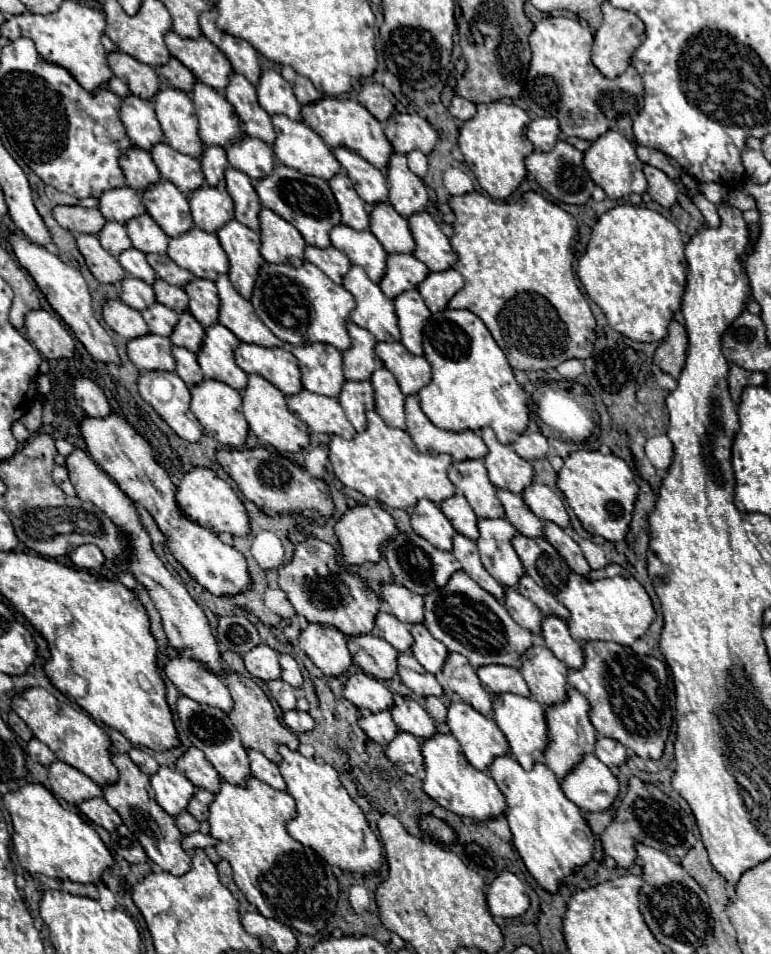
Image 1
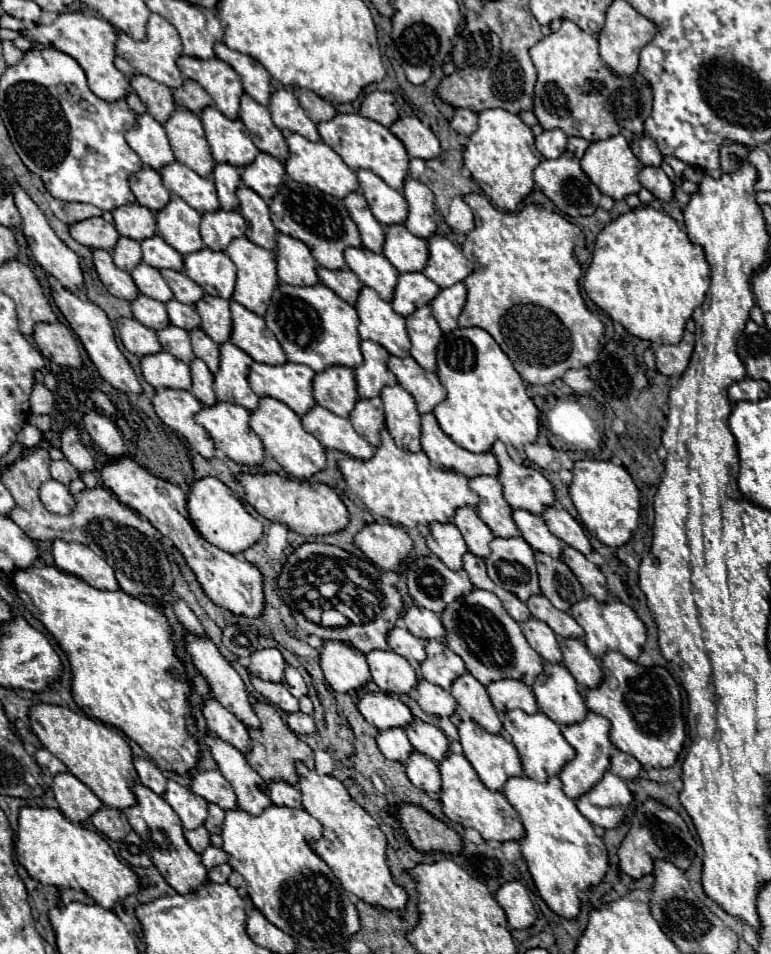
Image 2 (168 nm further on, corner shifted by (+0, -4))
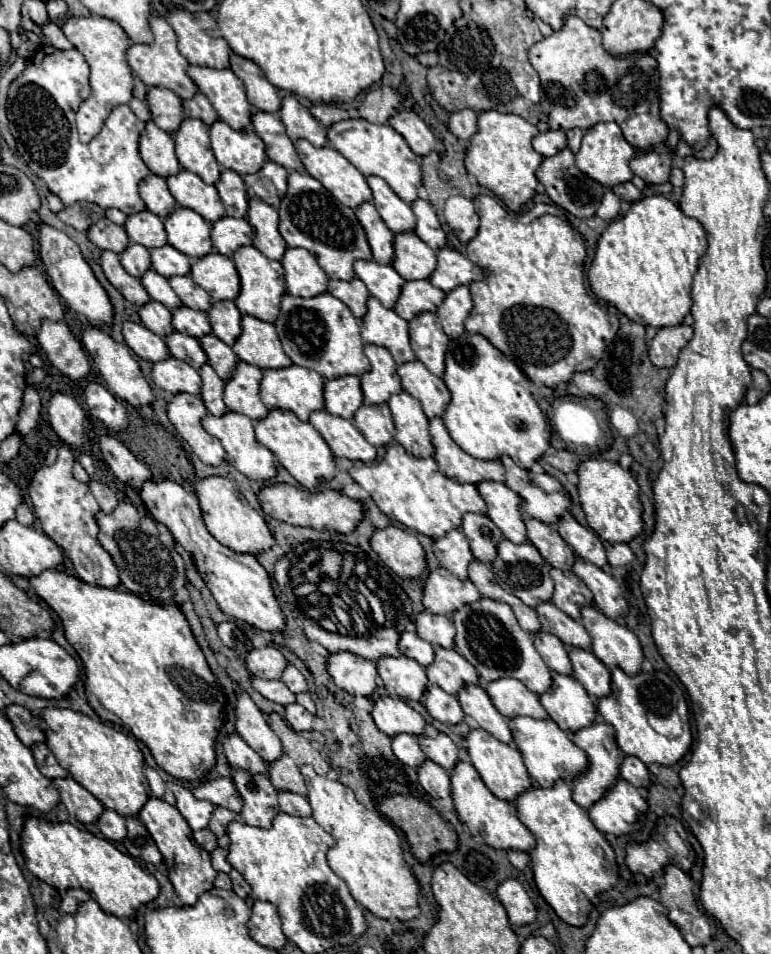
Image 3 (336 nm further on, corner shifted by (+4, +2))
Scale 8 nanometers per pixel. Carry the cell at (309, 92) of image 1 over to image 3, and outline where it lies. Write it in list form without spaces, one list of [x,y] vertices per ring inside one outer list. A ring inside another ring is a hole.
[[[313,103],[309,107],[311,115],[323,125],[323,127],[329,127],[337,121],[343,121],[343,119],[349,119],[349,113],[337,105],[327,105],[327,103]]]

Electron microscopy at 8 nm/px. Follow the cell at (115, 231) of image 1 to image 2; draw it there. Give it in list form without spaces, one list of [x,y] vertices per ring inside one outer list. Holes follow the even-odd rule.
[[[121,237],[117,241],[117,245],[111,251],[111,255],[113,255],[115,265],[119,269],[127,271],[127,273],[133,271],[143,261],[143,257],[141,257],[141,245],[137,241],[133,241],[133,239],[127,239],[127,237]]]

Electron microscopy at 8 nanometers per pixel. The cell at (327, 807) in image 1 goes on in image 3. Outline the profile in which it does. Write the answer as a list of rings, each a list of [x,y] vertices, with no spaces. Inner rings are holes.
[[[303,765],[301,773],[305,777],[313,819],[335,839],[335,845],[327,851],[327,863],[335,875],[347,883],[353,899],[383,919],[407,921],[417,917],[419,885],[403,859],[399,835],[387,819],[361,805],[343,783],[317,775],[311,765]]]

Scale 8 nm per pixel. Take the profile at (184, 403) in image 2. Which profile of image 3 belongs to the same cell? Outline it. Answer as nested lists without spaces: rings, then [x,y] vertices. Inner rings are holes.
[[[177,393],[167,405],[167,417],[177,433],[189,443],[193,453],[207,465],[219,465],[225,459],[225,449],[203,427],[201,417],[207,413],[199,395]]]

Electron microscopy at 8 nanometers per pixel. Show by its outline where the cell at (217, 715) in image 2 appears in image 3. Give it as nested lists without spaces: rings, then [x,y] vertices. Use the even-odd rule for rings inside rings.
[[[231,733],[223,739],[223,751],[225,751],[229,763],[237,769],[245,769],[249,773],[267,771],[261,755],[257,755],[257,751],[253,751],[249,747],[249,743],[245,743],[245,739],[241,739],[241,735],[237,735],[237,733]]]

